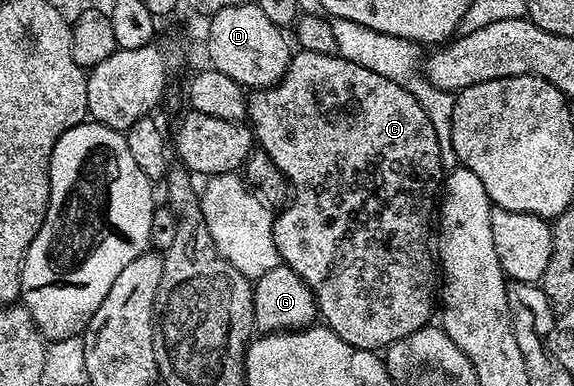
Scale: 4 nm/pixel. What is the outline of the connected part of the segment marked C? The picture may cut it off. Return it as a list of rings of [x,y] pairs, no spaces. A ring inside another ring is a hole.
[[[296,49],[291,55],[291,62],[283,73],[283,78],[276,86],[255,88],[247,94],[247,118],[258,149],[264,150],[269,160],[277,164],[277,168],[287,177],[289,183],[289,204],[274,215],[273,240],[279,253],[279,261],[282,265],[293,268],[293,272],[297,272],[297,276],[301,276],[304,284],[311,289],[318,317],[327,329],[332,330],[337,337],[345,340],[345,344],[353,348],[383,352],[397,340],[428,325],[432,321],[431,305],[434,302],[436,305],[437,302],[433,215],[437,210],[437,195],[440,193],[445,171],[441,164],[441,144],[437,140],[433,120],[429,120],[419,101],[401,84],[385,76],[377,76],[377,72],[369,72],[369,68],[361,68],[361,64],[353,64],[338,54],[324,56],[321,52]]]

